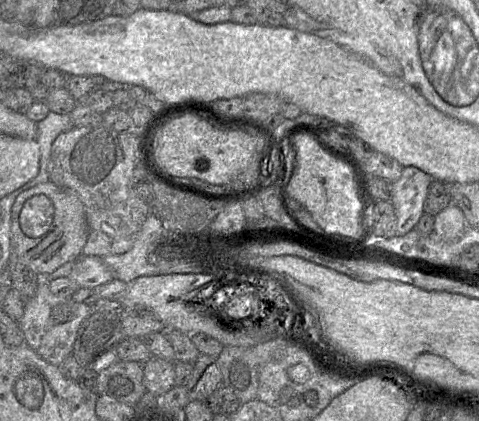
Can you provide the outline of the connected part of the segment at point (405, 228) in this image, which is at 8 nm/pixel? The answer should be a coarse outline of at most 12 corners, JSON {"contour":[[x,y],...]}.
{"contour":[[404,167],[392,183],[396,236],[411,231],[424,213],[432,178]]}

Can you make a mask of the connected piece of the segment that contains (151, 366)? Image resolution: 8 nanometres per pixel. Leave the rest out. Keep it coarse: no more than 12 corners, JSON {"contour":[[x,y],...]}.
{"contour":[[151,357],[143,364],[146,391],[175,386],[174,363]]}

